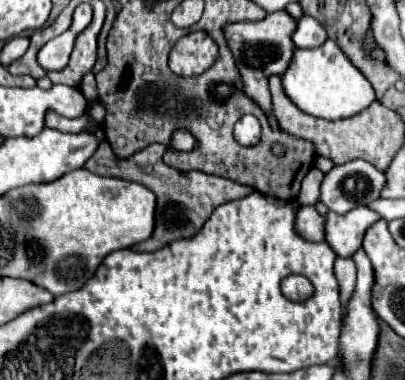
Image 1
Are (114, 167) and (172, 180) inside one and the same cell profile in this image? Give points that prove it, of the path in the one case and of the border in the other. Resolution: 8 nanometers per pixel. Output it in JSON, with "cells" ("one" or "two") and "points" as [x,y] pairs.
{"cells":"one","points":[[165,181]]}

